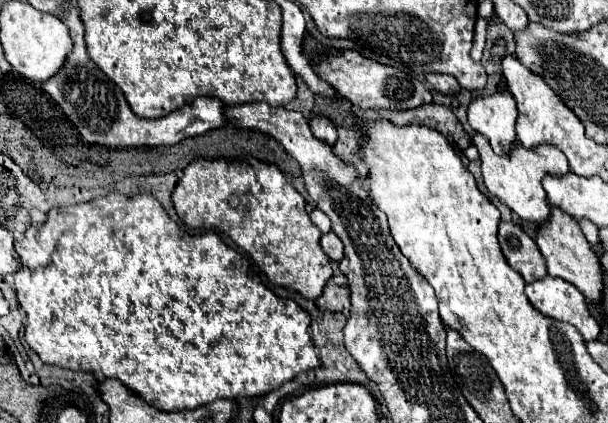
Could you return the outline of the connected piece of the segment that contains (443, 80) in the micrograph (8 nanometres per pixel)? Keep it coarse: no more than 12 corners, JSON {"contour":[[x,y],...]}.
{"contour":[[426,75],[436,91],[456,95],[458,81],[450,75]]}

